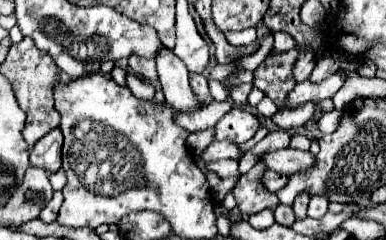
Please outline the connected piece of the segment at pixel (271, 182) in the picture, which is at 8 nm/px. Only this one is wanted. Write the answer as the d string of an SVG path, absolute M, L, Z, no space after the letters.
M265 170L265 174L261 176L261 184L269 190L269 192L277 192L281 190L281 186L285 186L287 176L285 174L277 174L273 170Z

